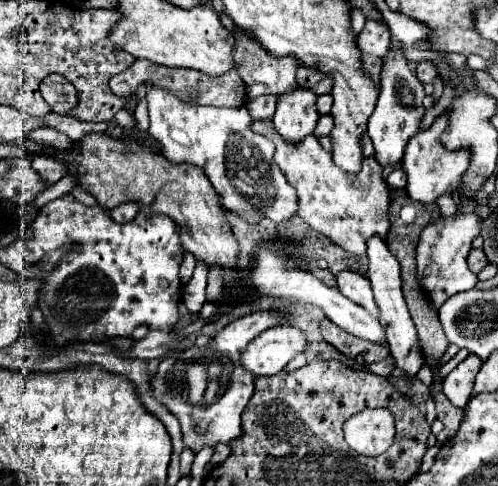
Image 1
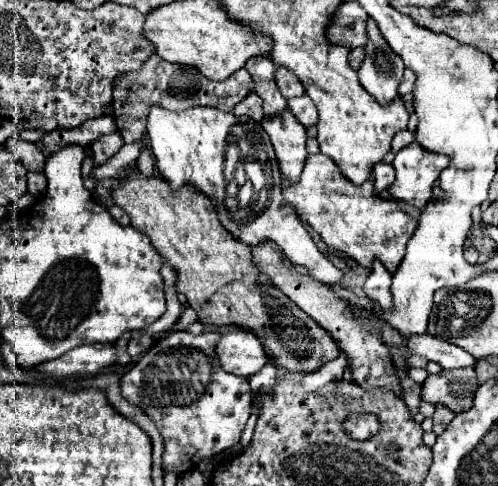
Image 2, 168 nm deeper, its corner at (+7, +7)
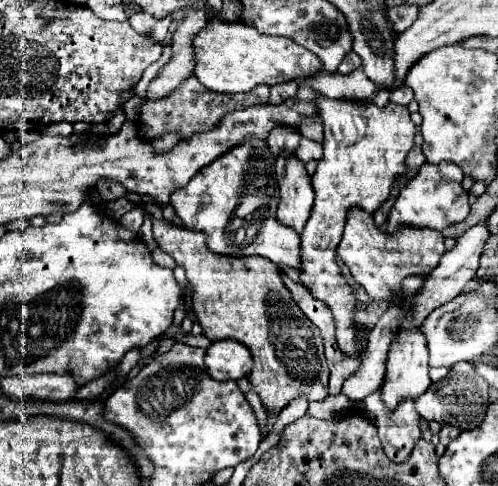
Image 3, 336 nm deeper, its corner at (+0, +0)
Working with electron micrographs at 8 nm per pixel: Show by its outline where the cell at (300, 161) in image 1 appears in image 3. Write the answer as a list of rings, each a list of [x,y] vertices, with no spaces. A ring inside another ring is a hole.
[[[353,207],[347,213],[345,233],[337,247],[337,255],[349,267],[351,275],[359,285],[365,287],[371,299],[389,299],[393,291],[399,291],[401,281],[407,275],[427,273],[437,267],[441,255],[445,253],[441,231],[435,229],[415,229],[401,225],[395,233],[387,233],[375,225],[373,215],[361,207]]]

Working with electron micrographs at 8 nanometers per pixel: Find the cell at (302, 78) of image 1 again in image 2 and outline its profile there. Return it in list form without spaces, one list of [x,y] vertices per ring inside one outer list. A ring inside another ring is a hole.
[[[278,66],[278,68],[276,68],[274,80],[276,80],[276,84],[278,84],[280,94],[282,94],[286,100],[304,94],[304,86],[300,84],[300,80],[296,80],[296,76],[292,76],[292,72],[288,72],[284,66]]]

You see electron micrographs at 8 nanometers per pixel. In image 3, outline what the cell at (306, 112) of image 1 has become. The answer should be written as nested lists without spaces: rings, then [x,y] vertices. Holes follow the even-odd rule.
[[[295,153],[287,155],[287,159],[279,155],[275,161],[275,171],[281,193],[277,219],[301,233],[313,207],[311,177],[305,169],[305,163]]]

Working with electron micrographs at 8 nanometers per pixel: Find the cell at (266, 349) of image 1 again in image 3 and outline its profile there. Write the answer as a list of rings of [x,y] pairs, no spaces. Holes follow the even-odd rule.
[[[233,339],[227,341],[213,341],[205,355],[207,371],[217,381],[227,379],[241,379],[251,373],[253,355],[243,347],[243,343],[235,343]]]

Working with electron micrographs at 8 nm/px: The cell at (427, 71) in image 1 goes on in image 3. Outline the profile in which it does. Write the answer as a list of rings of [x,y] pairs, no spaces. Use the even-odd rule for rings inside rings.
[[[407,85],[397,87],[397,89],[393,89],[393,93],[391,93],[391,101],[393,101],[393,103],[399,103],[399,105],[409,105],[409,101],[413,101],[413,97],[415,97],[415,93],[413,93],[411,87],[407,87]]]

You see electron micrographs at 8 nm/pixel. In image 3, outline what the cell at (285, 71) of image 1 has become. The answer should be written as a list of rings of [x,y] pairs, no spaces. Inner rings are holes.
[[[275,127],[267,139],[267,145],[277,157],[281,151],[289,151],[289,153],[295,151],[299,147],[299,141],[301,141],[299,131],[291,131],[291,127]]]

